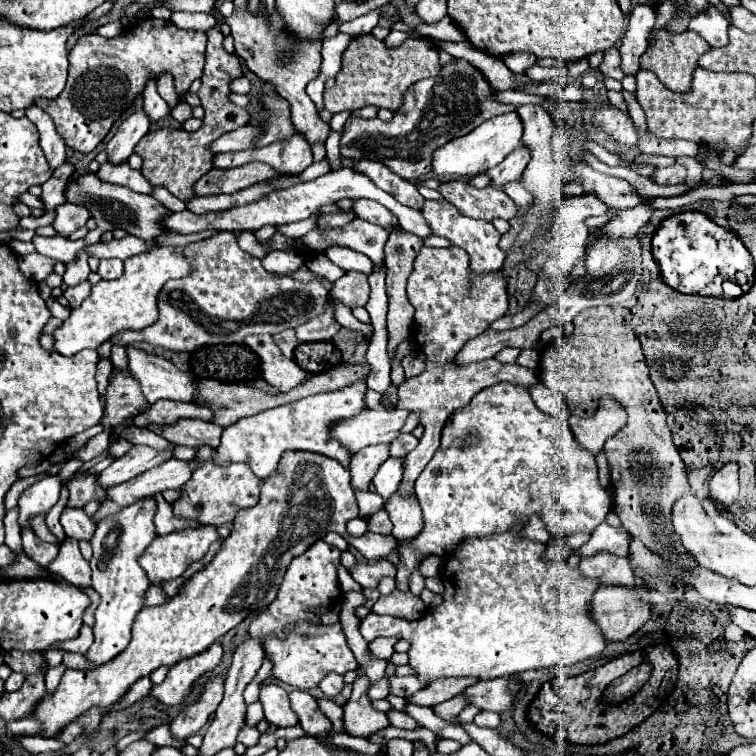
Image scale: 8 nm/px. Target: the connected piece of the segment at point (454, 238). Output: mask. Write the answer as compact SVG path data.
M446 199L442 201L424 201L422 207L422 215L428 223L428 227L432 229L432 235L440 235L444 239L448 239L452 245L462 247L468 255L470 255L470 271L474 275L480 273L490 273L490 271L498 271L504 263L504 253L498 247L500 241L500 233L494 229L492 223L488 221L480 221L480 219L472 219L468 215L464 215L460 209L456 209L452 203L448 203Z

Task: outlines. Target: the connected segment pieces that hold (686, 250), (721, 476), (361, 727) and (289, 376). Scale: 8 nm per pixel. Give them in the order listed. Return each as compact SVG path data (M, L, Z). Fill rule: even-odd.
M682 211L664 219L652 237L652 255L660 265L664 283L680 293L724 297L722 283L736 283L736 273L744 273L748 279L744 283L744 291L748 291L754 283L754 261L750 251L736 233L716 225L702 211Z
M726 463L710 479L710 499L722 509L728 509L738 499L738 465Z
M358 667L356 673L358 673L358 679L354 681L352 697L344 707L344 733L368 739L376 731L388 727L390 721L384 713L374 711L370 707L370 699L366 697L370 689L370 679L366 677L364 669Z
M250 335L246 337L246 345L262 361L262 377L280 393L288 393L306 381L308 373L302 371L296 361L282 355L272 335Z

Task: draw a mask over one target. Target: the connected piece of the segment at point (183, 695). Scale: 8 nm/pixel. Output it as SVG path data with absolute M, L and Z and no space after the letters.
M214 643L214 645L210 645L210 649L198 653L196 657L178 661L176 665L170 667L166 679L160 685L152 687L150 695L168 707L184 705L188 695L192 693L194 683L202 675L214 671L214 667L220 663L220 659L222 659L222 647L220 647L220 643Z

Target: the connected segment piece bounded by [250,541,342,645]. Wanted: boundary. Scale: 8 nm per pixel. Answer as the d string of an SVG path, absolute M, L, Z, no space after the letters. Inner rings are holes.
M316 541L306 553L294 557L278 589L278 597L266 607L266 611L262 611L256 619L252 619L250 637L256 639L260 645L264 645L264 639L270 635L286 639L286 627L294 627L298 623L318 625L320 615L314 613L314 609L332 607L342 597L342 589L338 583L338 565L340 565L340 549L324 541Z

